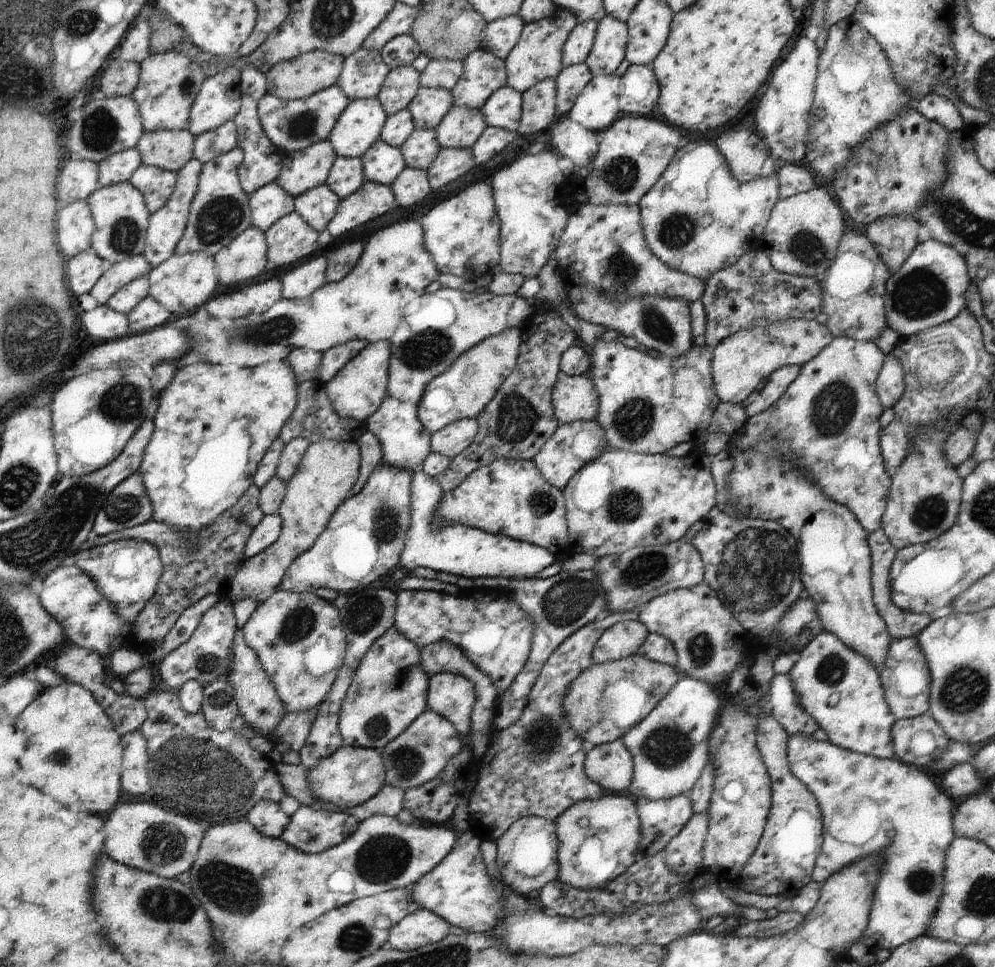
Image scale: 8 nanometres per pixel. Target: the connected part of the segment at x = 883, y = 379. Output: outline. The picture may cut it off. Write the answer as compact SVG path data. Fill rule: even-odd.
M892 353L886 355L884 364L876 379L876 394L883 408L893 408L904 394L904 372L900 362Z

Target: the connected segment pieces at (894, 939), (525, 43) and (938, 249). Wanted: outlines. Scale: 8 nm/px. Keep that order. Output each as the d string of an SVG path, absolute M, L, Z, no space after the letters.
M803 734L788 737L787 754L790 772L814 794L820 810L826 812L825 826L830 824L834 808L848 808L850 804L850 808L858 810L858 800L878 810L880 816L876 834L862 846L838 842L830 832L824 831L812 882L821 886L834 872L866 856L882 858L880 878L872 894L868 928L861 943L873 951L878 948L893 950L924 935L942 896L945 854L955 837L951 798L937 788L922 768L898 758L866 756Z
M556 7L549 17L542 18L538 22L525 23L518 44L505 58L507 85L523 93L542 80L555 79L564 67L562 64L564 43L578 23L574 14L570 14L568 10L562 10L560 7Z
M924 236L900 270L888 277L883 296L886 326L906 338L956 318L967 307L966 290L970 283L966 260L951 246Z

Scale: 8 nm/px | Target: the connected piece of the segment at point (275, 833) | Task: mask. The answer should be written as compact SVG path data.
M262 800L248 812L247 821L260 832L270 838L280 838L290 822L280 808L280 803Z

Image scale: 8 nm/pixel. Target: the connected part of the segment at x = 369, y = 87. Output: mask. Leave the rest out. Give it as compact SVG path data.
M361 48L345 57L337 85L351 101L377 98L390 69L379 51Z

